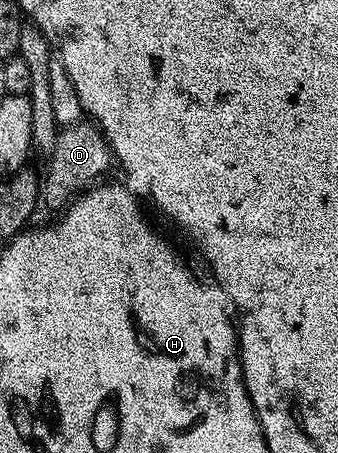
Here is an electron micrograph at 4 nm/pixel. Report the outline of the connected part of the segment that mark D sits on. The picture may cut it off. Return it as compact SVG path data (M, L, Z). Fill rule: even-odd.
M80 121L62 128L49 152L49 159L51 168L41 179L41 203L52 207L55 213L62 212L76 195L83 194L96 181L102 180L106 176L103 174L113 167L111 147L102 131L91 121Z

